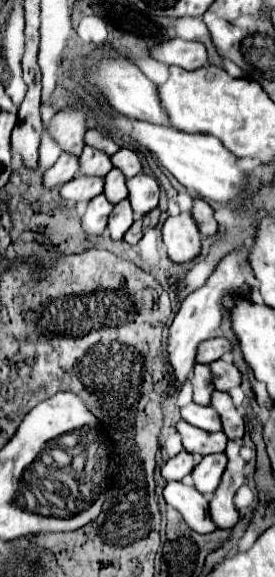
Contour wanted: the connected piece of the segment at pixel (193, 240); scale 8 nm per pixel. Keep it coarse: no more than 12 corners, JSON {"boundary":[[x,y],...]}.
{"boundary":[[190,211],[168,217],[162,235],[168,257],[198,257],[202,237]]}

